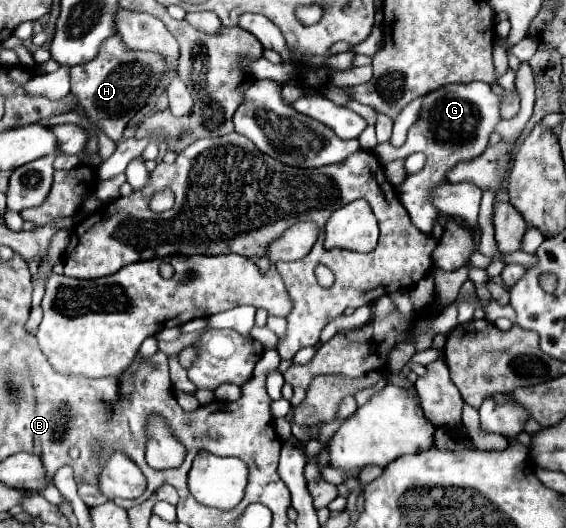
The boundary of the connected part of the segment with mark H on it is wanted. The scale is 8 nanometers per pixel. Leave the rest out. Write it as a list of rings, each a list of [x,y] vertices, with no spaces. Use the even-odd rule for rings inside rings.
[[[119,35],[105,39],[95,59],[89,63],[71,67],[71,95],[77,99],[77,107],[83,109],[85,117],[107,137],[119,141],[123,135],[125,125],[137,113],[155,85],[161,81],[163,73],[169,67],[165,65],[163,57],[153,51],[129,51],[125,49]]]

